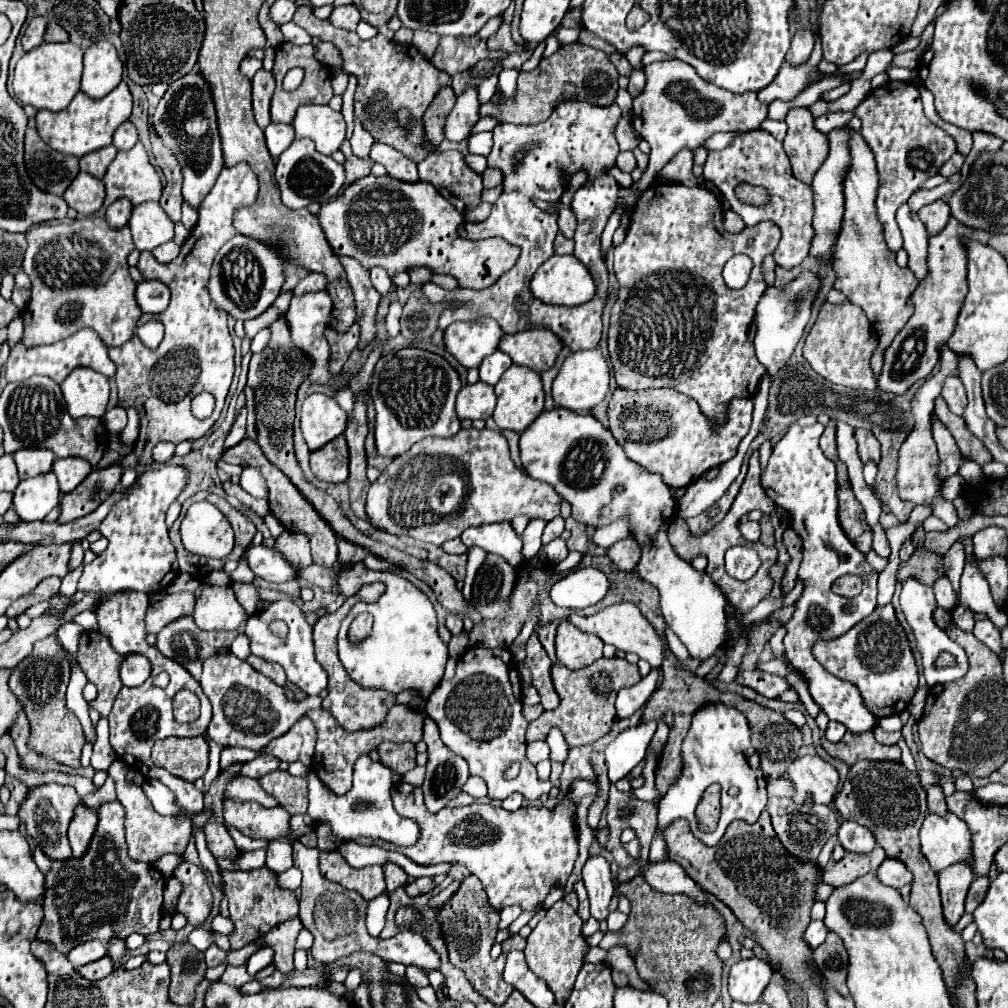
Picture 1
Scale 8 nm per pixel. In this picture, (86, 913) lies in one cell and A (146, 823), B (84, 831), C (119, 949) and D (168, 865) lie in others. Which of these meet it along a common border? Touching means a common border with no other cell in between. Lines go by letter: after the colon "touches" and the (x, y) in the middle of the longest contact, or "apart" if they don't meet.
A: touches (124, 837)
B: touches (90, 837)
C: touches (115, 935)
D: touches (159, 871)

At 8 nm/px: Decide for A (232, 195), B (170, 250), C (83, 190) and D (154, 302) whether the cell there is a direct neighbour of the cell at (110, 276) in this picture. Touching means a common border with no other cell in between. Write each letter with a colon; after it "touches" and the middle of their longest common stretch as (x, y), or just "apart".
A: touches (122, 343)
B: apart
C: touches (89, 215)
D: touches (137, 301)

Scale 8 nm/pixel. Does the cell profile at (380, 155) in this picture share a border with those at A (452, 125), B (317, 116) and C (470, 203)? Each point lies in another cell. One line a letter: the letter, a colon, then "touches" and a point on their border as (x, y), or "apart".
A: apart
B: apart
C: touches (417, 171)

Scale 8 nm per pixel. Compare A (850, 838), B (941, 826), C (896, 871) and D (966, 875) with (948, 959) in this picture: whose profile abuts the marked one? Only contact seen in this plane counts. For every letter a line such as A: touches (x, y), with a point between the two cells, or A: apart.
A: touches (865, 827)
B: touches (921, 848)
C: touches (905, 865)
D: touches (941, 902)

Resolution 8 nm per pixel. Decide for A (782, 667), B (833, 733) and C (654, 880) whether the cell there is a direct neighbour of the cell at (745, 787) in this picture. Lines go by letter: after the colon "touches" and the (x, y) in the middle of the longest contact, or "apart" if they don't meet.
A: apart
B: apart
C: touches (658, 861)

